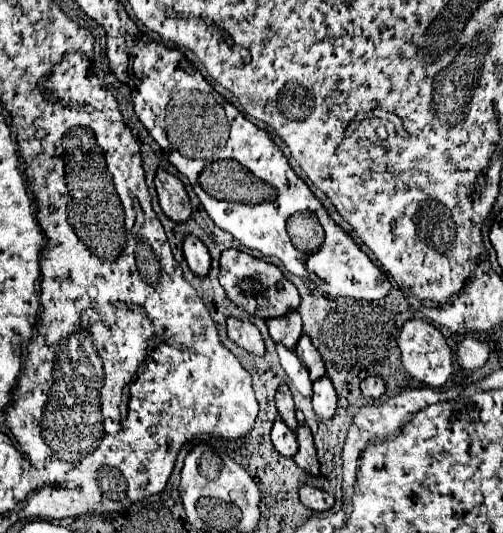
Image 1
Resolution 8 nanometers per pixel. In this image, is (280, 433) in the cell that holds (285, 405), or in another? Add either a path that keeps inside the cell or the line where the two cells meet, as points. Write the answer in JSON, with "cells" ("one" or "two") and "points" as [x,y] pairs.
{"cells":"two","points":[[278,417],[281,417],[281,420],[283,420],[283,422],[293,432],[296,432]]}

